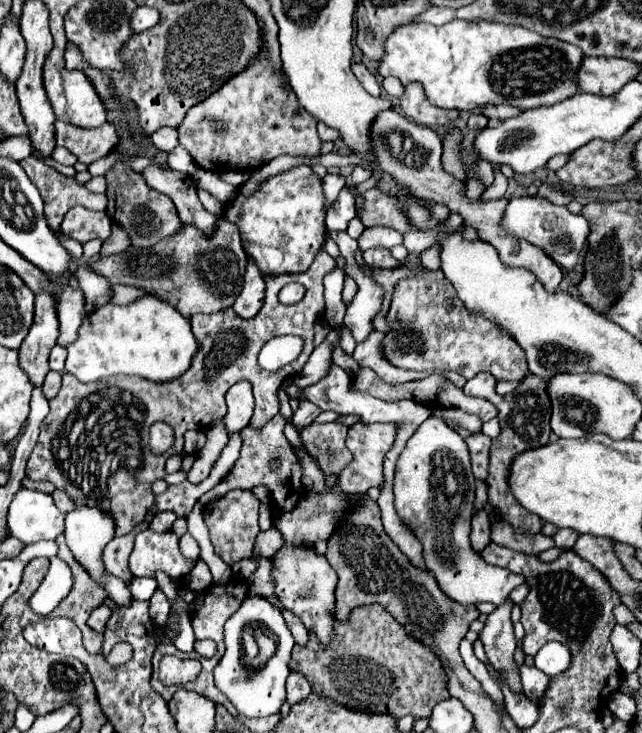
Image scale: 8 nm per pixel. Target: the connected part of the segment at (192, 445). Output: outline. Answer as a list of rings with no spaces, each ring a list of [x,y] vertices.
[[[186,431],[184,435],[184,453],[194,455],[206,443],[206,431]]]

